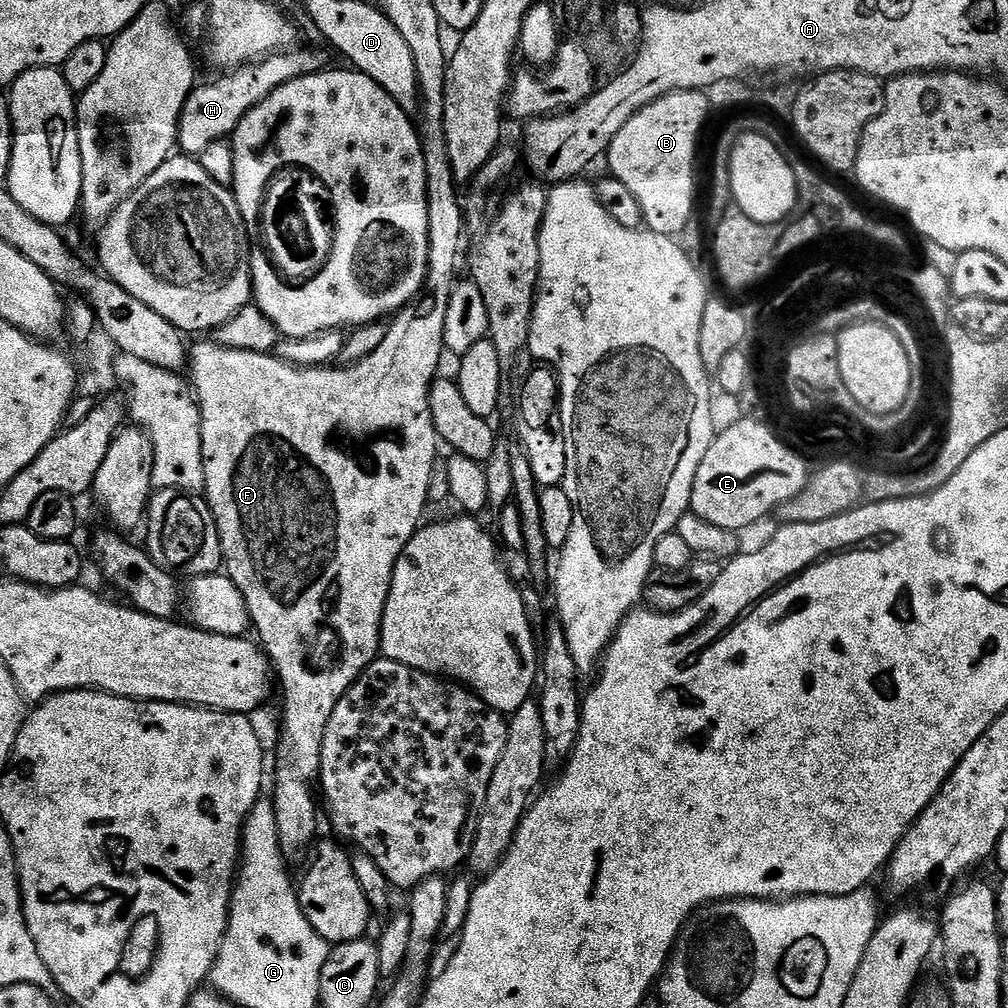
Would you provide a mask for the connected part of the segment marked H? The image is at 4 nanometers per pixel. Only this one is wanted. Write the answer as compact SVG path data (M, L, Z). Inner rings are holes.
M300 46L295 50L275 52L273 56L266 56L262 60L244 64L241 68L225 71L217 75L220 77L213 84L197 83L186 98L186 106L180 115L179 151L193 158L199 157L200 152L206 150L206 146L210 146L210 142L231 137L238 122L246 118L249 110L258 106L258 102L266 99L271 92L278 90L278 86L294 78L325 71L328 67L326 53Z

